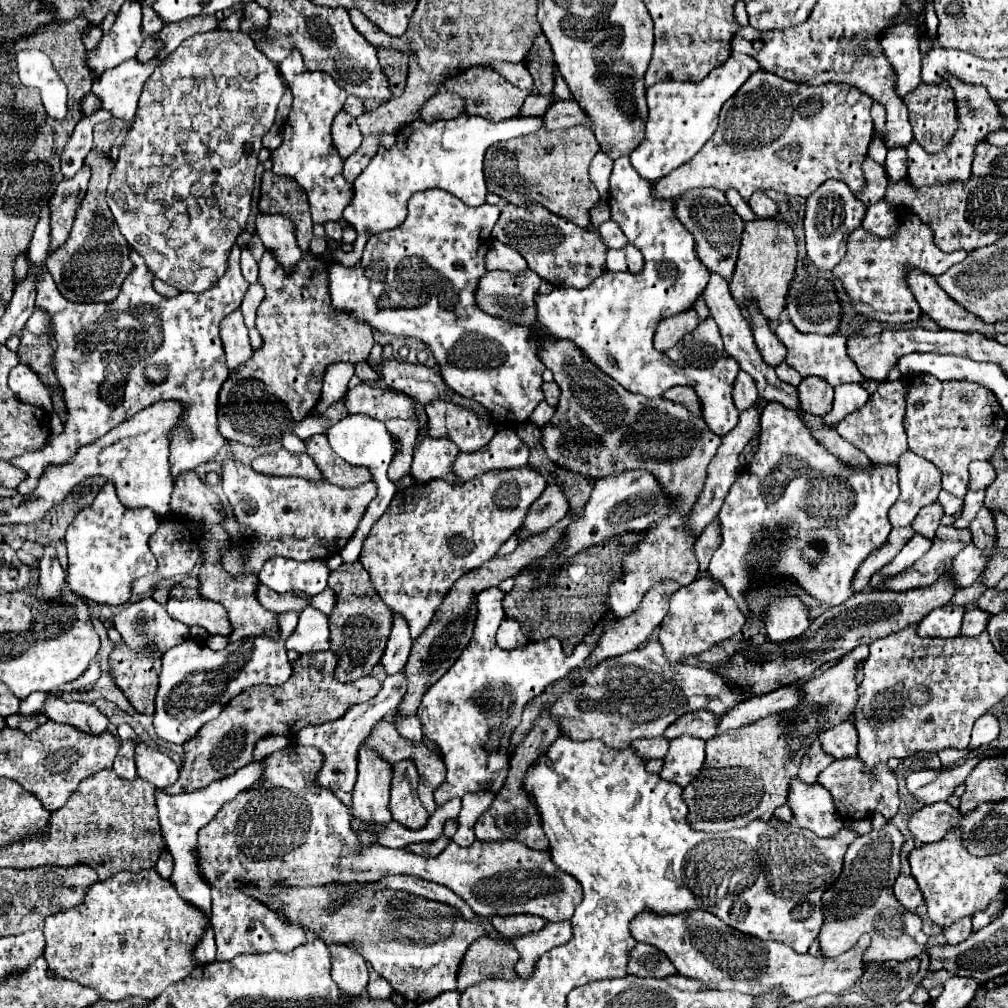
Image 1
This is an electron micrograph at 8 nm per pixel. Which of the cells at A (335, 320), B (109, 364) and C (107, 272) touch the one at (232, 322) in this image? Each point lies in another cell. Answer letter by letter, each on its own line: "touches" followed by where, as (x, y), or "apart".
A: touches (243, 363)
B: touches (222, 340)
C: apart

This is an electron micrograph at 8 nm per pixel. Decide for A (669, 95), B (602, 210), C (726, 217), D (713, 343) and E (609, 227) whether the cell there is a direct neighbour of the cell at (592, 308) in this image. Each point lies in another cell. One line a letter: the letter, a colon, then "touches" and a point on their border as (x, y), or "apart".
A: touches (638, 171)
B: touches (609, 208)
C: touches (692, 235)
D: touches (692, 366)
E: touches (620, 228)

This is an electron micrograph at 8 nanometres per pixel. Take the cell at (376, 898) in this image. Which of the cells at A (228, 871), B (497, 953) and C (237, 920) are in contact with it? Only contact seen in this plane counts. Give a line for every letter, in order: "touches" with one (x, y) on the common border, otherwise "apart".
A: touches (311, 887)
B: touches (463, 957)
C: touches (268, 906)

